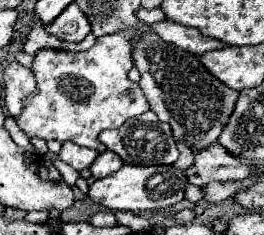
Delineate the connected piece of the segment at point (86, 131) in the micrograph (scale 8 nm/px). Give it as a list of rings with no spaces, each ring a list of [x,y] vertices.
[[[126,29],[98,37],[88,51],[64,53],[42,49],[36,53],[32,73],[36,77],[38,91],[24,97],[24,109],[16,117],[18,127],[28,137],[40,137],[44,141],[56,139],[60,143],[72,141],[82,147],[104,151],[104,145],[98,141],[100,131],[118,129],[126,119],[148,111],[148,101],[140,85],[128,79],[128,71],[134,67],[132,51],[138,39],[140,37],[134,29]]]

